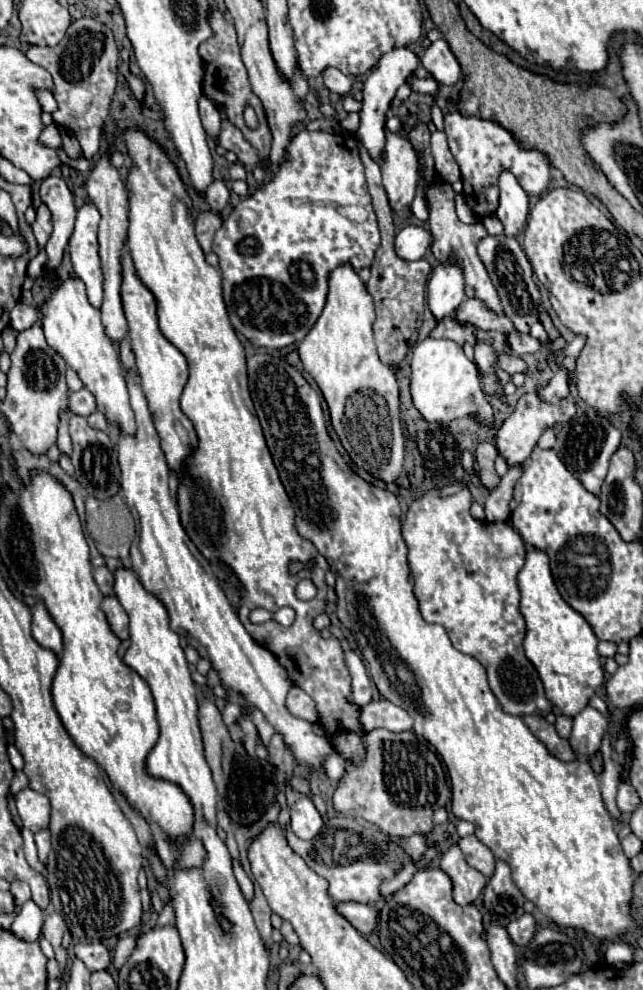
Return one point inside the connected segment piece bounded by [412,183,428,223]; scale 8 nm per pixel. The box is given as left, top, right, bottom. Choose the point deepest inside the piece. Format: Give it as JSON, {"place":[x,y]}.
{"place":[419,209]}

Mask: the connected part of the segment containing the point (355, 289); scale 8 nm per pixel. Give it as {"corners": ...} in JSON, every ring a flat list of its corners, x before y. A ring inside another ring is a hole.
{"corners":[[340,265,328,275,328,297,326,305,310,329,310,333,304,337,304,341,298,347,300,361,304,369,314,377,318,383,328,409,330,409,330,421,334,431,338,433,344,449,350,453,352,461,372,473,374,477,382,481,396,481,396,477,402,471,404,461,404,435,402,435,402,423,400,423,400,401,398,401,398,383,394,377,394,371,384,367,376,353,376,343,372,335,372,323,374,323,374,301,368,293,364,281,358,277,352,265],[352,399,352,413,348,413,346,403]]}

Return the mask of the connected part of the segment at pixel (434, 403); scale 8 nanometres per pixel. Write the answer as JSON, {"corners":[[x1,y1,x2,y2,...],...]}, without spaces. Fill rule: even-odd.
{"corners":[[428,337,428,339,424,339,422,343,418,343,412,349,410,367,412,367,412,375,410,375,412,401,414,401,414,407,420,411,420,415,426,421,446,423,446,421,452,421,452,419,458,419,458,417,464,417,464,415,474,415,480,421,486,421,490,427,494,425,492,423,492,407,486,403,484,391,482,391,482,385,480,385,480,379,476,375,476,363,472,363,462,353,462,347,458,343,448,341,448,339,432,339,432,337]]}

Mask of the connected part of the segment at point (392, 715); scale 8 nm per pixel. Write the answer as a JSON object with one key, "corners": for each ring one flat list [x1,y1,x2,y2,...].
{"corners":[[370,701,368,705,360,707,360,723,364,731,372,731,376,727,388,729,388,731,410,731,412,729,412,717,406,713,406,709,386,701]]}

